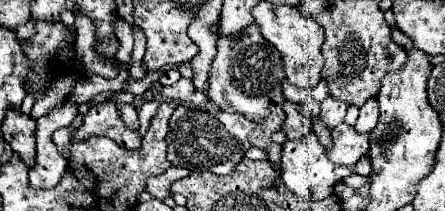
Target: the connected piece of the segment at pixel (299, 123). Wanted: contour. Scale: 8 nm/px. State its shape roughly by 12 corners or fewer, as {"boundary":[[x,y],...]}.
{"boundary":[[299,103],[283,105],[283,123],[287,139],[303,137],[313,121],[299,109]]}

